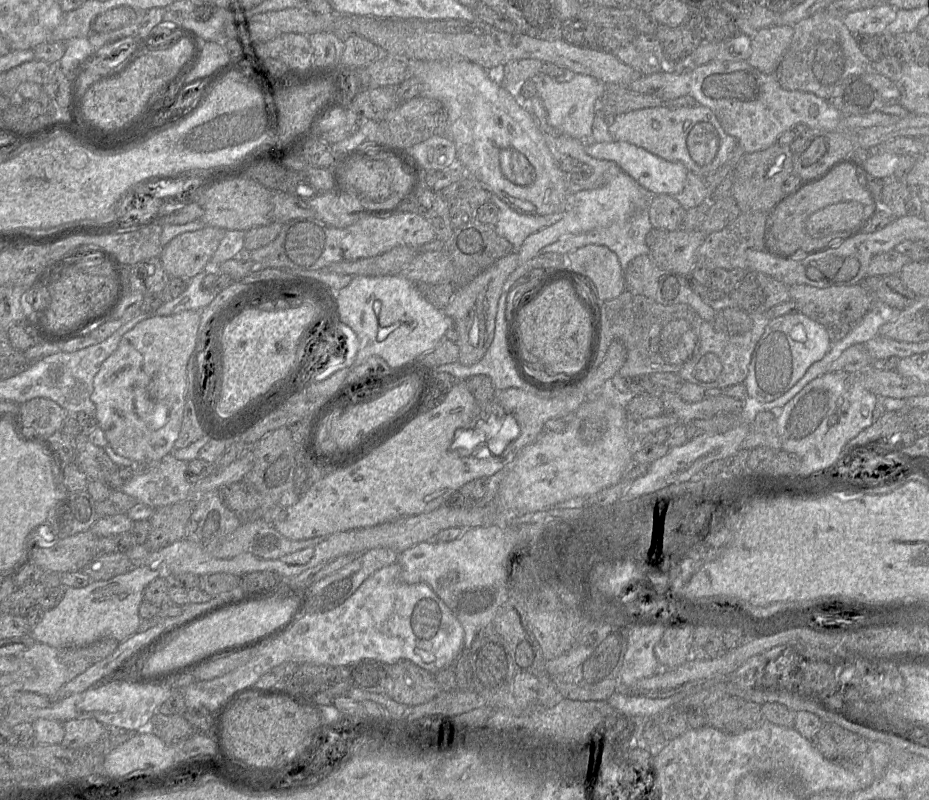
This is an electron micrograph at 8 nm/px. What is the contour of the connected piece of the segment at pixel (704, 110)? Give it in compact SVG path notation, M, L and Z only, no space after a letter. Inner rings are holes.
M659 105L620 114L610 121L609 131L614 141L628 142L671 162L682 163L689 172L706 177L720 169L738 146L737 140L727 134L711 109L703 105L671 107Z

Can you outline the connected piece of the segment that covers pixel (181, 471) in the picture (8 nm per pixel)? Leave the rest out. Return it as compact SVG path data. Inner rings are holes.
M171 454L165 455L157 462L136 463L133 477L120 490L135 498L137 502L151 508L168 506L187 498L195 498L193 486L185 477L186 468L187 462L178 460Z

